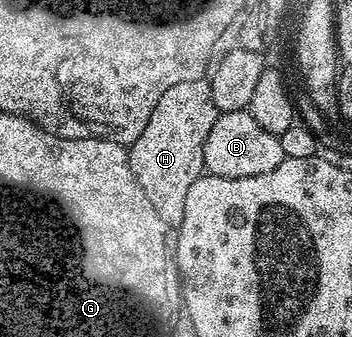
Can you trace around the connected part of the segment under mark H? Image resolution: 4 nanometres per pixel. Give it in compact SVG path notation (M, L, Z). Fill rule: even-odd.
M209 79L176 82L176 86L156 102L156 110L152 110L152 118L148 118L148 126L144 126L140 138L129 145L132 174L136 182L140 182L140 190L148 194L152 210L160 214L167 226L176 226L184 218L184 198L188 198L192 182L204 174L204 142L219 115L212 102Z

